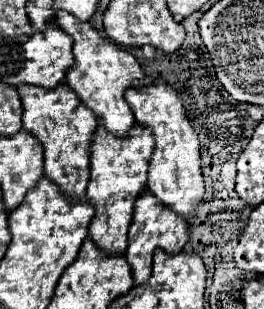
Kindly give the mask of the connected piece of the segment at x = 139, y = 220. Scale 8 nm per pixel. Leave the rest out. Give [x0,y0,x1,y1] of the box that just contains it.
[127,187,189,285]

